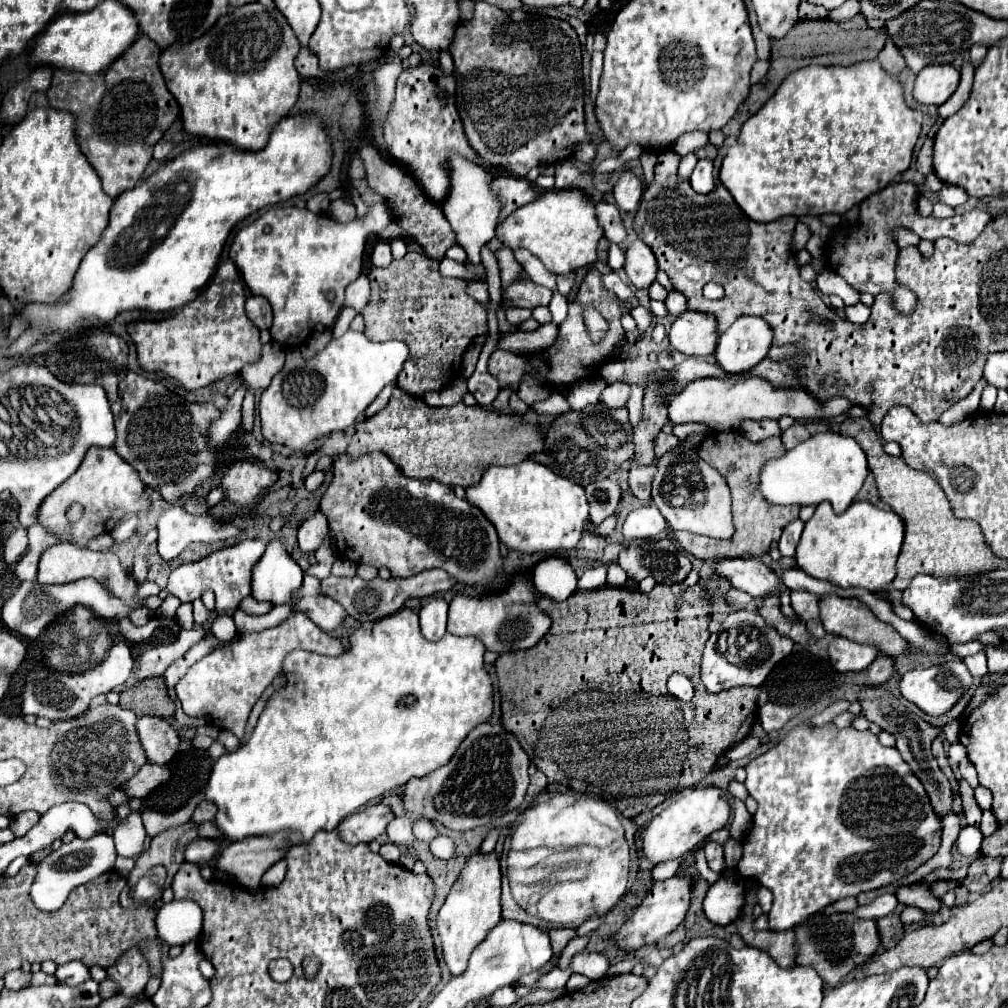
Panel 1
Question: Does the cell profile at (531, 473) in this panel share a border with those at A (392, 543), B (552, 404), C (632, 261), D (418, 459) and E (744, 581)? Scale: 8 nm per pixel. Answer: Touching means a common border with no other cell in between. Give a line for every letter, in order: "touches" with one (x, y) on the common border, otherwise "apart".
A: touches (486, 517)
B: apart
C: apart
D: touches (496, 465)
E: apart

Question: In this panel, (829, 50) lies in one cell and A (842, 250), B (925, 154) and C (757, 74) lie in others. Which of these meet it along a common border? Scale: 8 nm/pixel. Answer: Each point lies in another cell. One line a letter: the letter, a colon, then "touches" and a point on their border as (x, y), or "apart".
A: apart
B: apart
C: touches (766, 71)

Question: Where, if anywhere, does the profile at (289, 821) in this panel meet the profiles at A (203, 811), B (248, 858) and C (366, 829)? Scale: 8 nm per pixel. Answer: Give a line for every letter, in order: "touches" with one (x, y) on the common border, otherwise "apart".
A: touches (215, 807)
B: touches (260, 835)
C: touches (355, 812)

